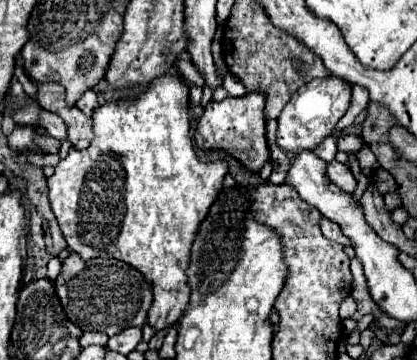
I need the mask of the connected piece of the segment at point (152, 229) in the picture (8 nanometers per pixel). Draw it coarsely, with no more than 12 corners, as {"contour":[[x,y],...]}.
{"contour":[[162,75],[94,111],[48,179],[82,259],[146,275],[146,323],[188,307],[186,265],[224,161]]}

